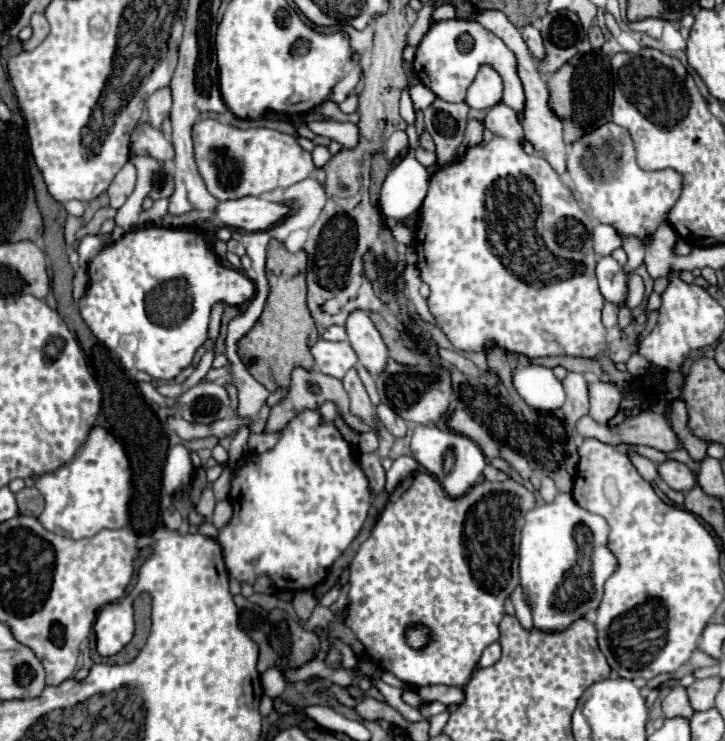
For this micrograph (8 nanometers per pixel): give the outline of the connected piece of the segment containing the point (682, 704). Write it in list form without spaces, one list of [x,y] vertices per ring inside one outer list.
[[[675,684],[673,690],[663,700],[663,712],[667,718],[683,716],[689,720],[693,716],[693,708],[691,708],[689,698],[687,698],[687,688],[683,688],[681,684]]]

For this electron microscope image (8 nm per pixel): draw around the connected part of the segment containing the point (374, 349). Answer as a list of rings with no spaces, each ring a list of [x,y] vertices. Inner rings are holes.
[[[355,310],[347,318],[345,328],[349,342],[359,358],[359,364],[367,368],[371,376],[379,376],[379,372],[383,372],[383,368],[387,366],[389,356],[387,356],[387,346],[379,336],[377,328],[373,326],[369,314],[363,310]]]

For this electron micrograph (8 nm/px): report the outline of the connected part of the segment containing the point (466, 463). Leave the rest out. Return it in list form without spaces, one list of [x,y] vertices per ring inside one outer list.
[[[433,424],[415,426],[413,436],[411,436],[411,454],[427,472],[431,472],[441,482],[443,490],[451,498],[463,496],[471,486],[475,486],[481,480],[481,474],[485,468],[485,456],[471,438],[455,434],[449,428],[437,428]]]

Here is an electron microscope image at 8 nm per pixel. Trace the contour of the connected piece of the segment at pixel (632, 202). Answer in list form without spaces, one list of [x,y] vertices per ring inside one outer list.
[[[613,122],[579,138],[569,152],[567,172],[581,196],[583,206],[601,224],[613,226],[621,236],[639,236],[649,240],[657,226],[667,220],[667,212],[677,202],[683,178],[673,168],[647,172],[635,162],[635,146],[629,132]]]

